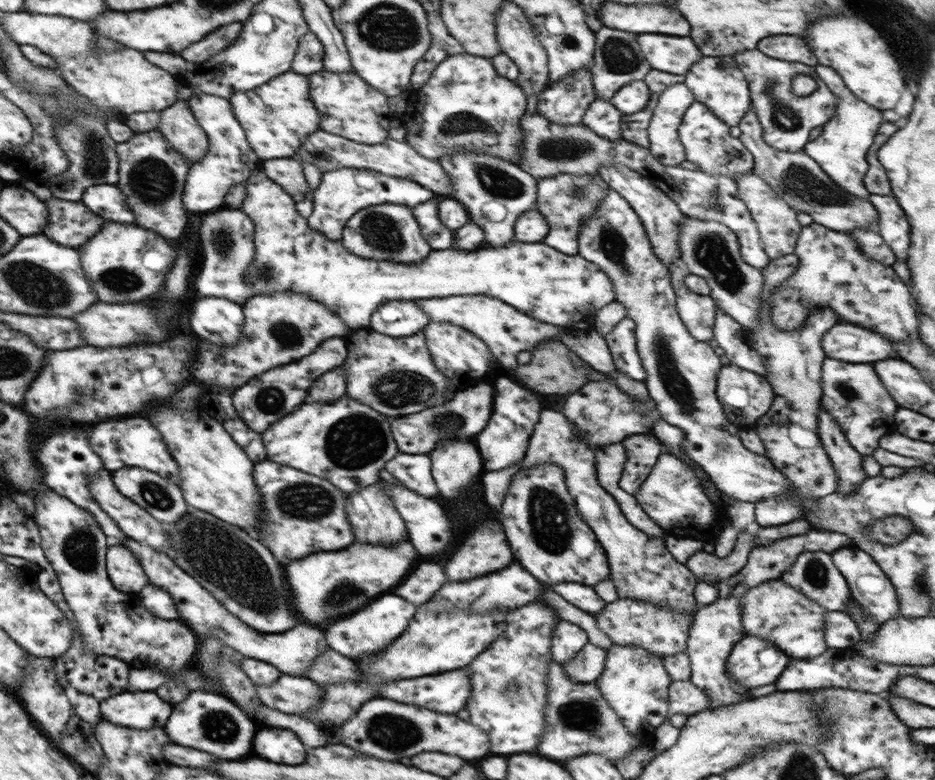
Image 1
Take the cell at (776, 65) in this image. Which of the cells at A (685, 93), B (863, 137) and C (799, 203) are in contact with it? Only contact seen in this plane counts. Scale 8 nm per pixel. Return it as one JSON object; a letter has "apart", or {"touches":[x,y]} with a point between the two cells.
{"A":"apart","B":{"touches":[831,91]},"C":{"touches":[762,134]}}

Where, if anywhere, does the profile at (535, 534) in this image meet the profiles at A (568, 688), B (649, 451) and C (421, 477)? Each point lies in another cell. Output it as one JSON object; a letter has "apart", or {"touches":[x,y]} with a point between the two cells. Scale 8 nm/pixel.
{"A":"apart","B":"apart","C":"apart"}

